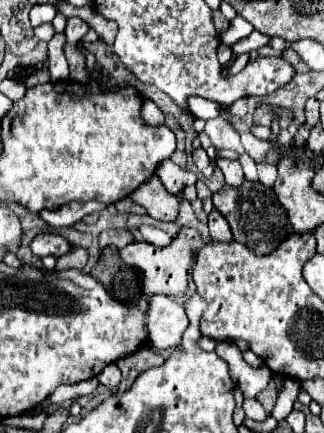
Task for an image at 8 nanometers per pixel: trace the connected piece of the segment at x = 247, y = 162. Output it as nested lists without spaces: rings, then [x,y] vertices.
[[[239,155],[237,161],[241,163],[247,179],[257,179],[257,165],[255,165],[255,161],[249,155]]]

